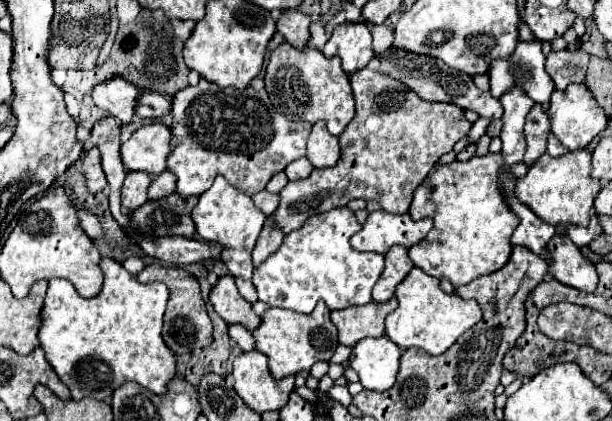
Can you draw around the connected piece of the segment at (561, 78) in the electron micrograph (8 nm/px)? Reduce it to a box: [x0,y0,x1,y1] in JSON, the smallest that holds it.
[547,50,589,90]

